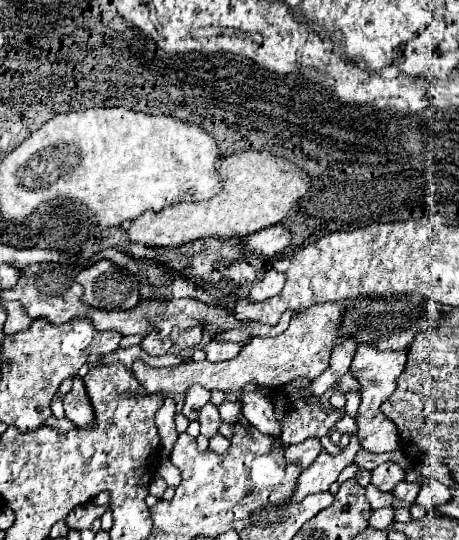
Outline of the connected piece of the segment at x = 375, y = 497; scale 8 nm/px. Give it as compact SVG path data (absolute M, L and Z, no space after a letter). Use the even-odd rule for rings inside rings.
M368 484L368 486L366 486L366 500L370 502L370 508L376 510L376 508L392 506L394 496L392 496L390 492L380 492L374 484Z

